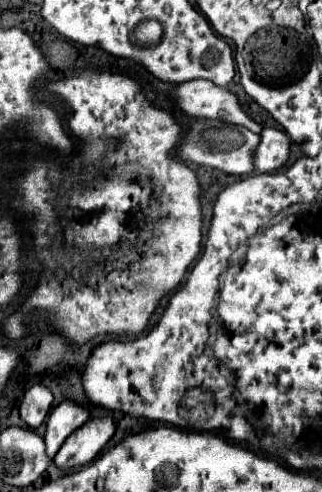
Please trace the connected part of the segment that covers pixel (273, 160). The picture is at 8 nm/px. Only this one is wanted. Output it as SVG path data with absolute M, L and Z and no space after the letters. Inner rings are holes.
M264 128L260 132L260 144L254 150L254 170L256 172L274 172L288 160L290 140L284 132L276 128Z

